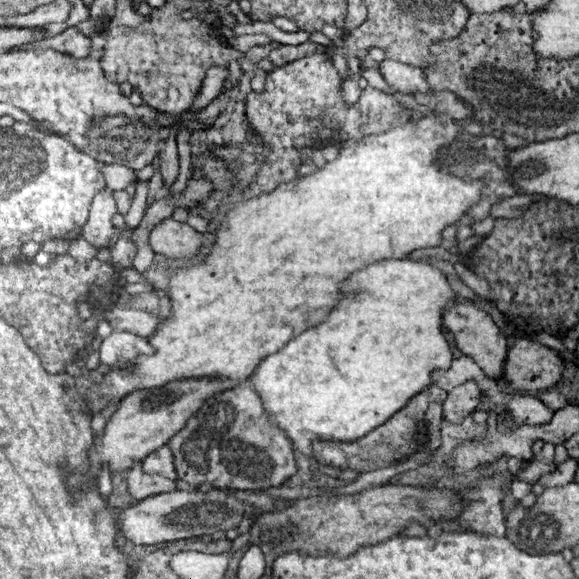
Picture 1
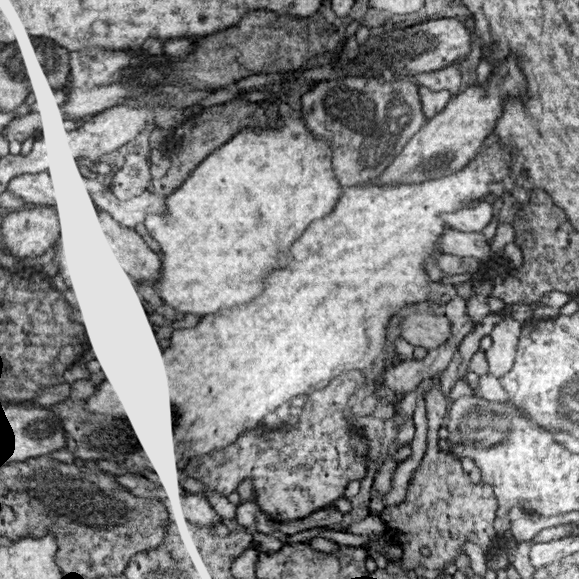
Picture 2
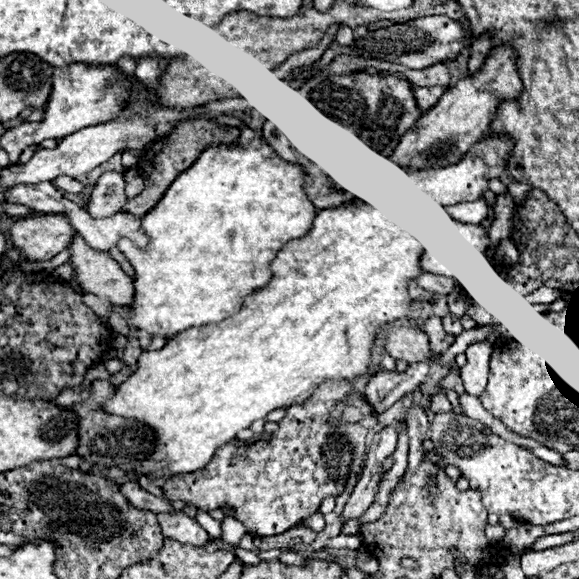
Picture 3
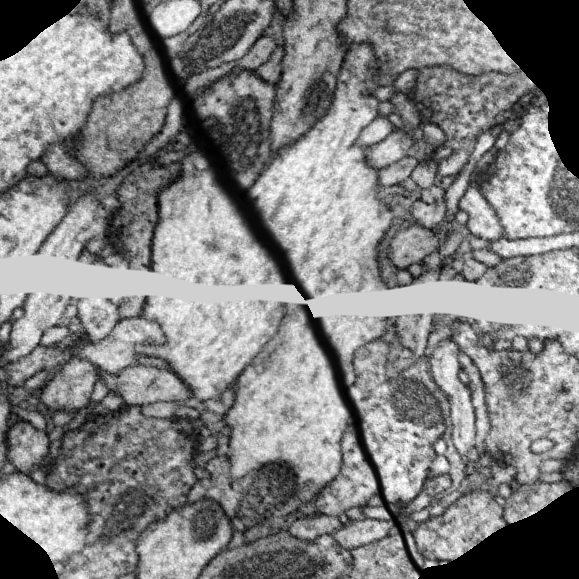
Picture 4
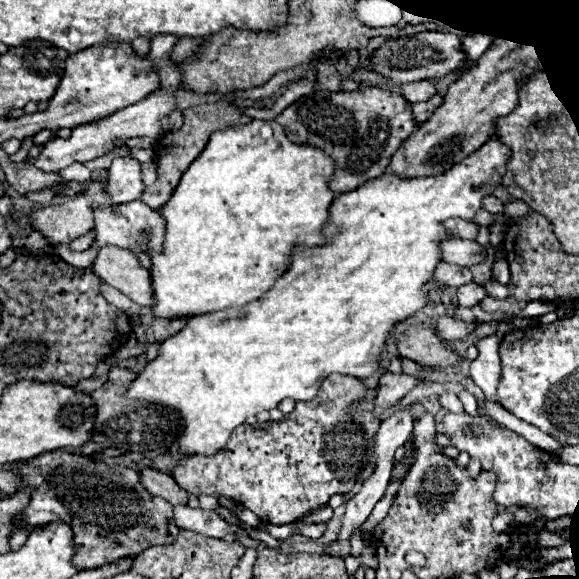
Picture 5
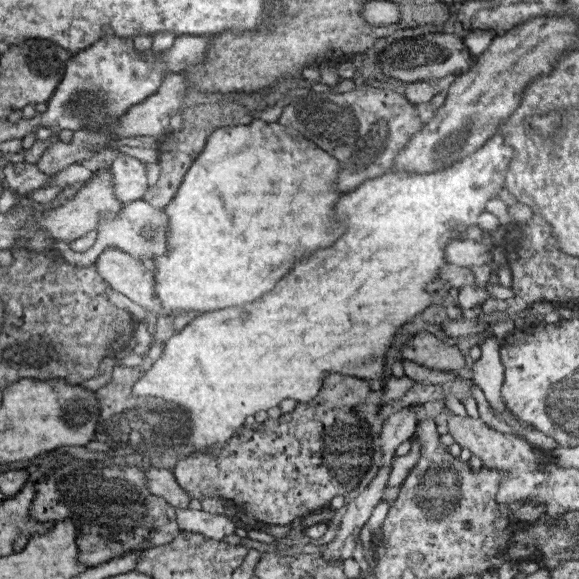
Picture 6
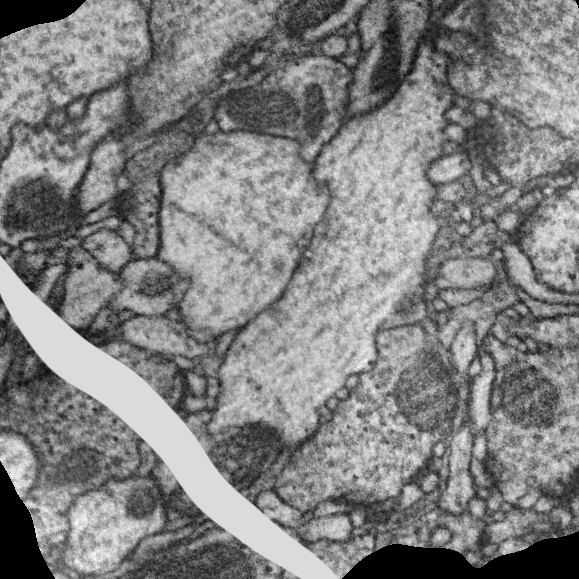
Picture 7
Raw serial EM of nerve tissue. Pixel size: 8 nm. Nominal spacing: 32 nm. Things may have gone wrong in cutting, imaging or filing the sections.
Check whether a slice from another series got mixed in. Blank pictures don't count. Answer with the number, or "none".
none

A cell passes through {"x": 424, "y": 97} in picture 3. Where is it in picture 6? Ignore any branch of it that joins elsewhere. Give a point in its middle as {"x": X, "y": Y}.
{"x": 426, "y": 112}

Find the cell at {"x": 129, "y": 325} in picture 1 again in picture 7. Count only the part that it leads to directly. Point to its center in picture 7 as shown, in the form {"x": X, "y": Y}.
{"x": 447, "y": 170}

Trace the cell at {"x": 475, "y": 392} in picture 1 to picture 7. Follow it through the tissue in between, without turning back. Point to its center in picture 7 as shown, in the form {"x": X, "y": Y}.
{"x": 108, "y": 246}

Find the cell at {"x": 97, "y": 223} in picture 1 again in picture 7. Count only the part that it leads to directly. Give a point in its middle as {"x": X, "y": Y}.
{"x": 517, "y": 266}

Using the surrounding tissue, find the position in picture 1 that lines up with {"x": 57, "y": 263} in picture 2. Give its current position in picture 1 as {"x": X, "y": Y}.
{"x": 499, "y": 336}

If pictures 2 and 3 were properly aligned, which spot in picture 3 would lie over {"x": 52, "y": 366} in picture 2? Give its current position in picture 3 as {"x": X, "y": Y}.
{"x": 71, "y": 365}

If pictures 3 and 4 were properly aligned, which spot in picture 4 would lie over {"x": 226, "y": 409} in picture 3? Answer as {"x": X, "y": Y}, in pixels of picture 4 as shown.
{"x": 325, "y": 410}

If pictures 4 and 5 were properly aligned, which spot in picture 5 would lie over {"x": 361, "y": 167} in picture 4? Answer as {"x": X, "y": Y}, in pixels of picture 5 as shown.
{"x": 427, "y": 246}

